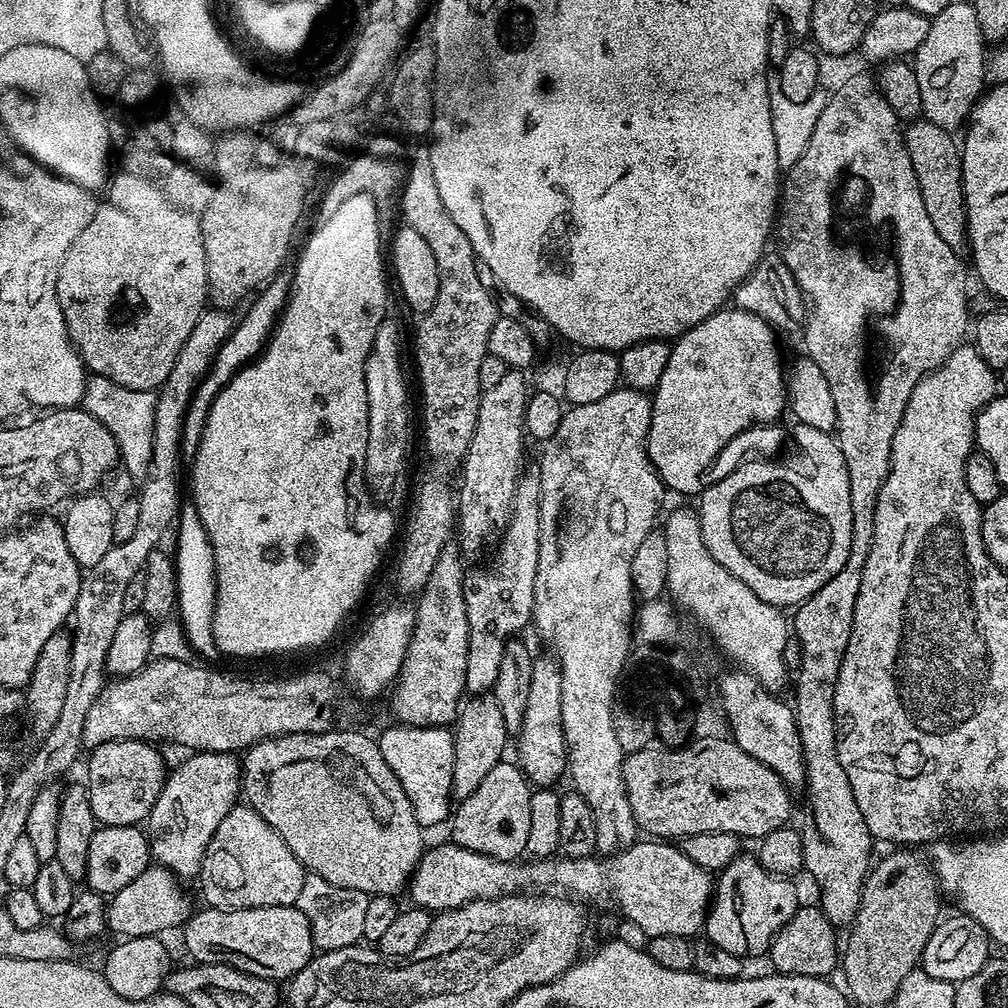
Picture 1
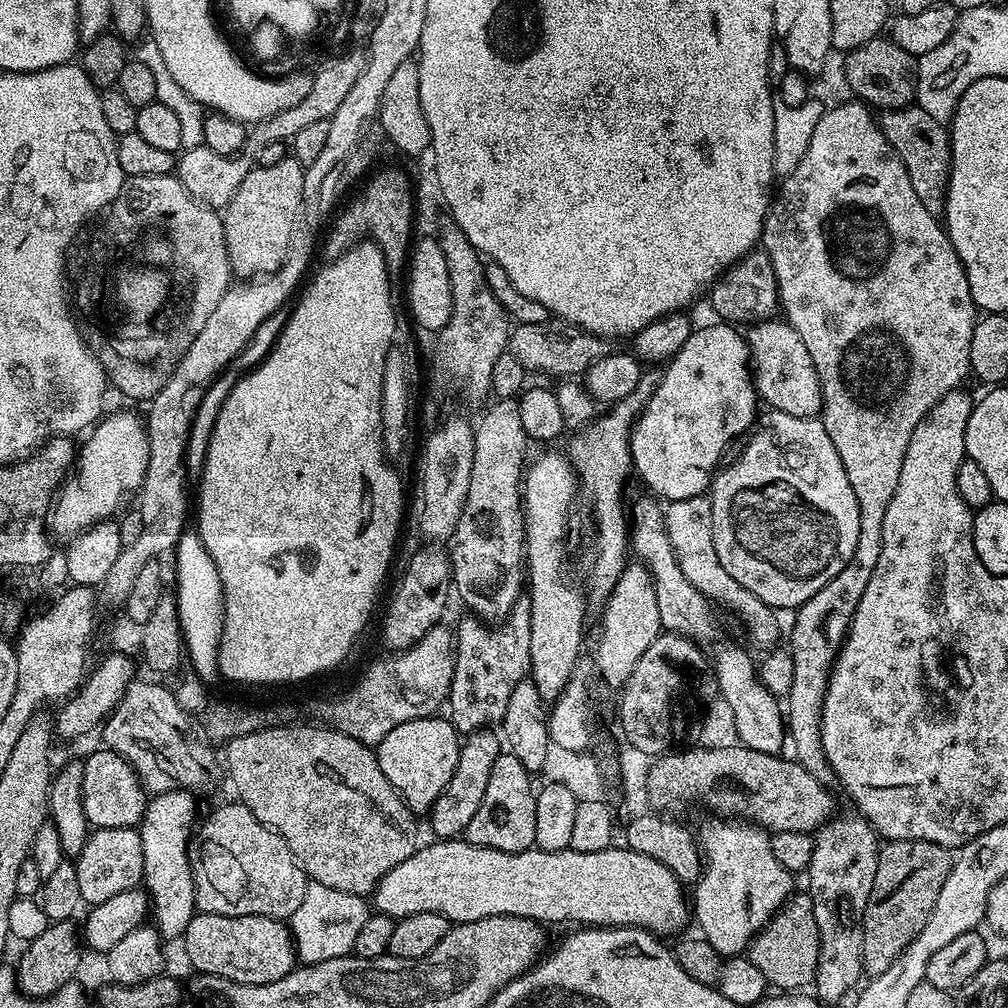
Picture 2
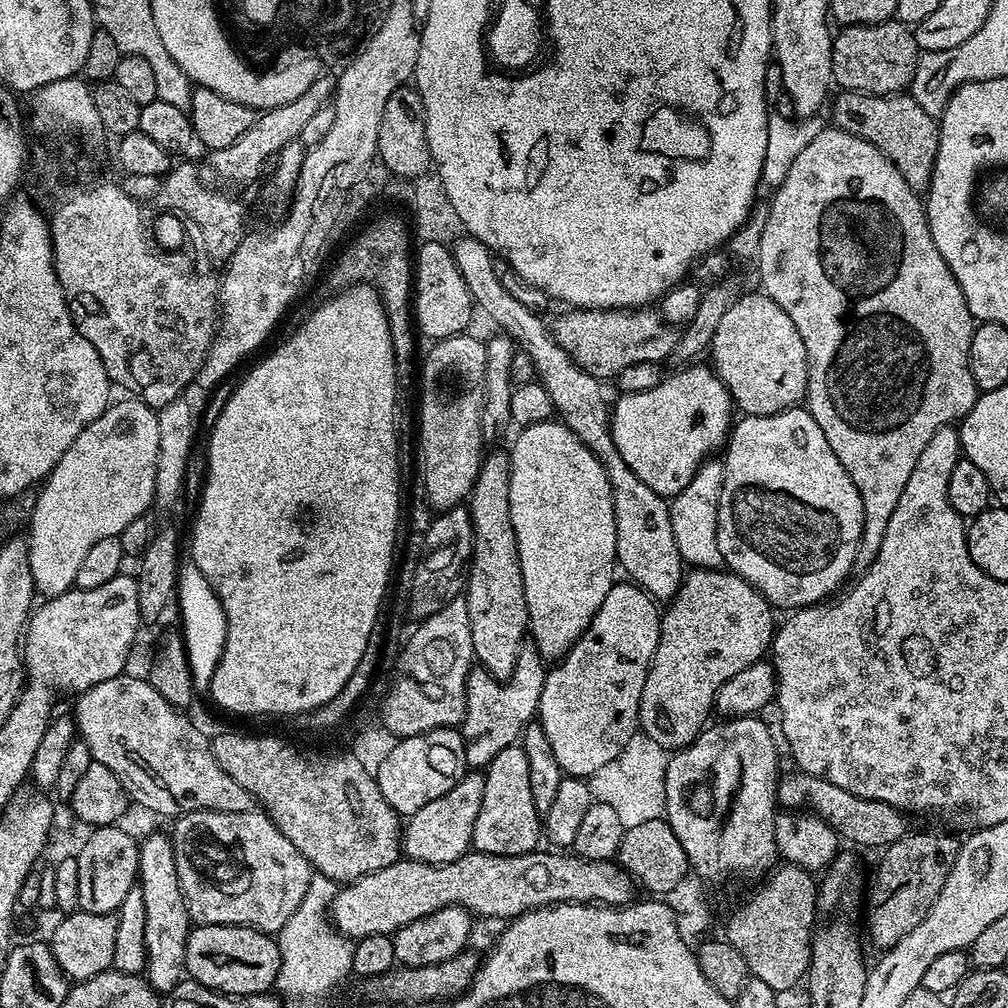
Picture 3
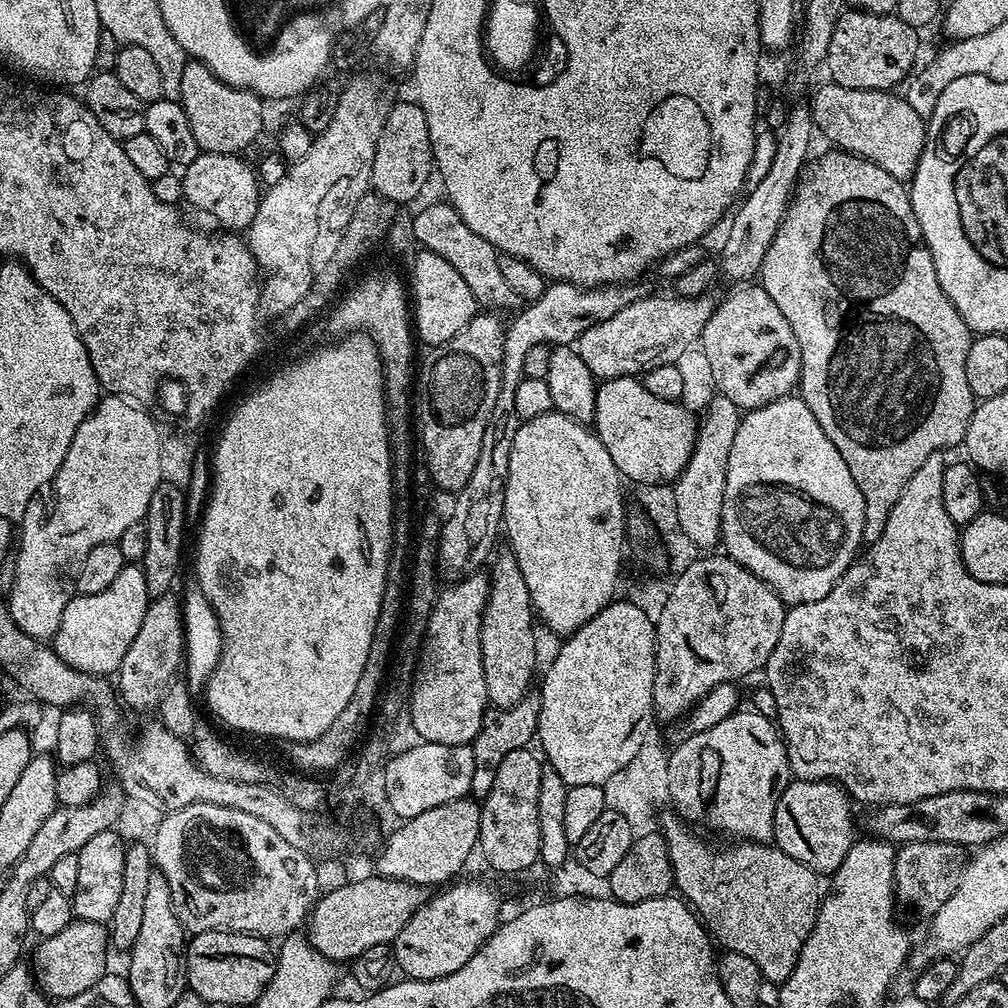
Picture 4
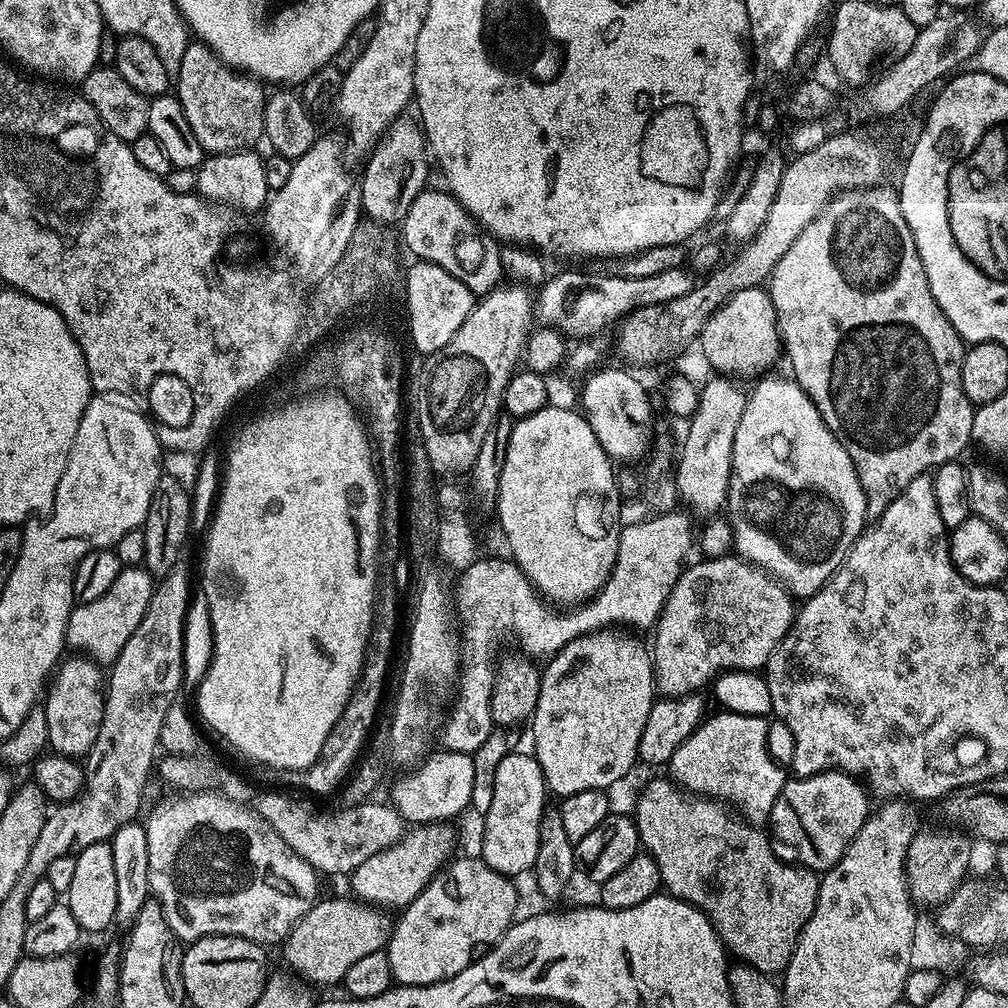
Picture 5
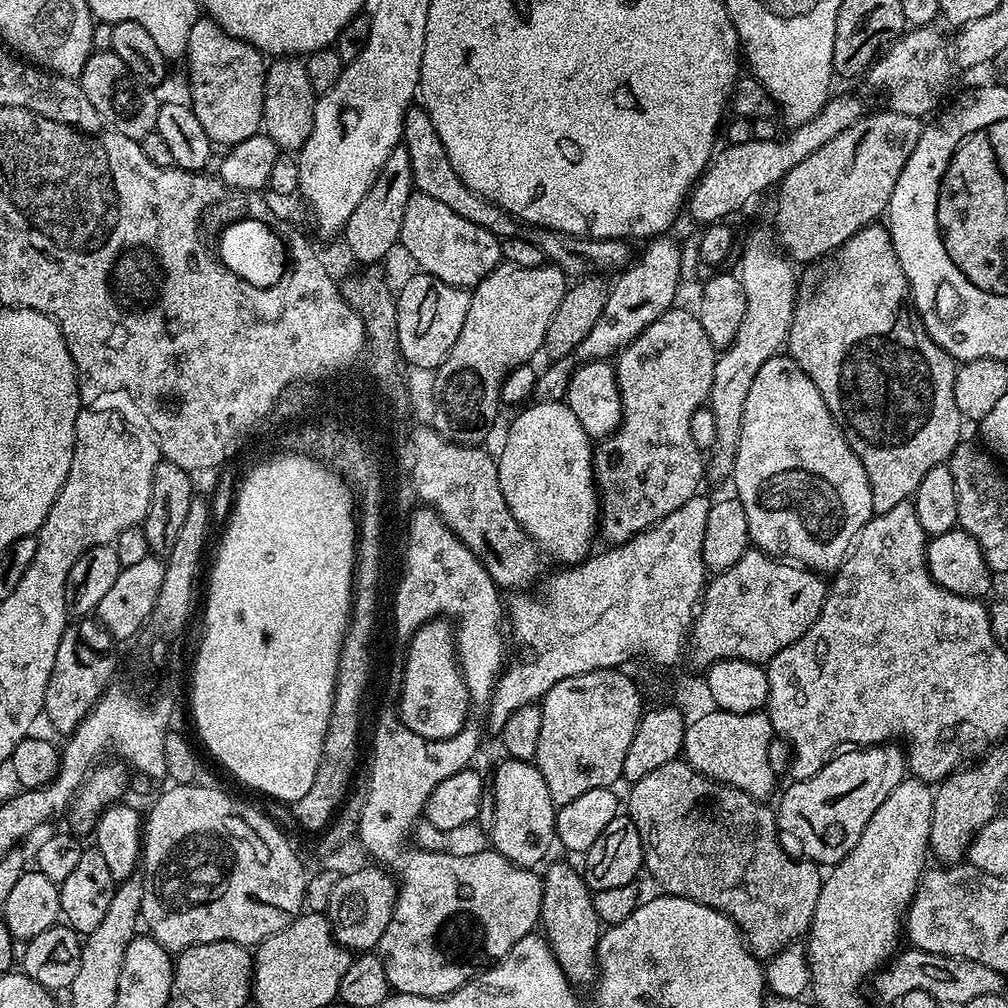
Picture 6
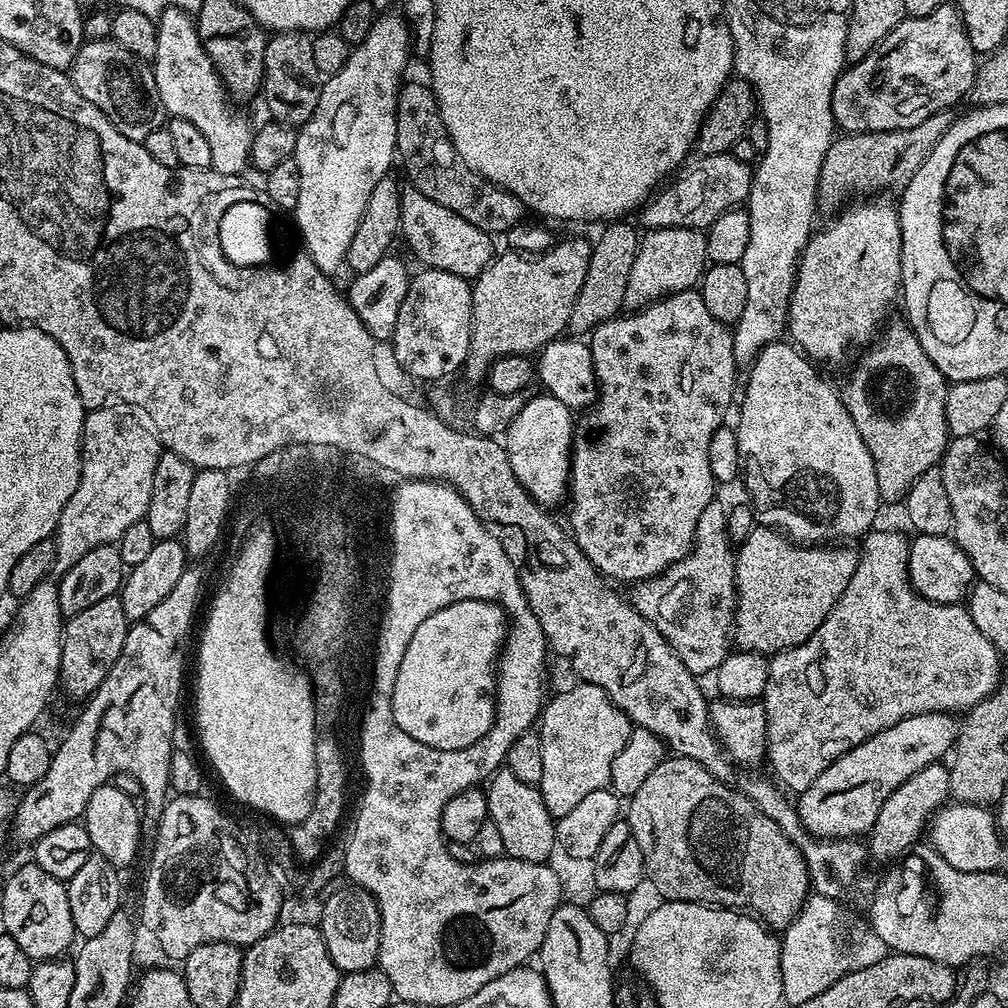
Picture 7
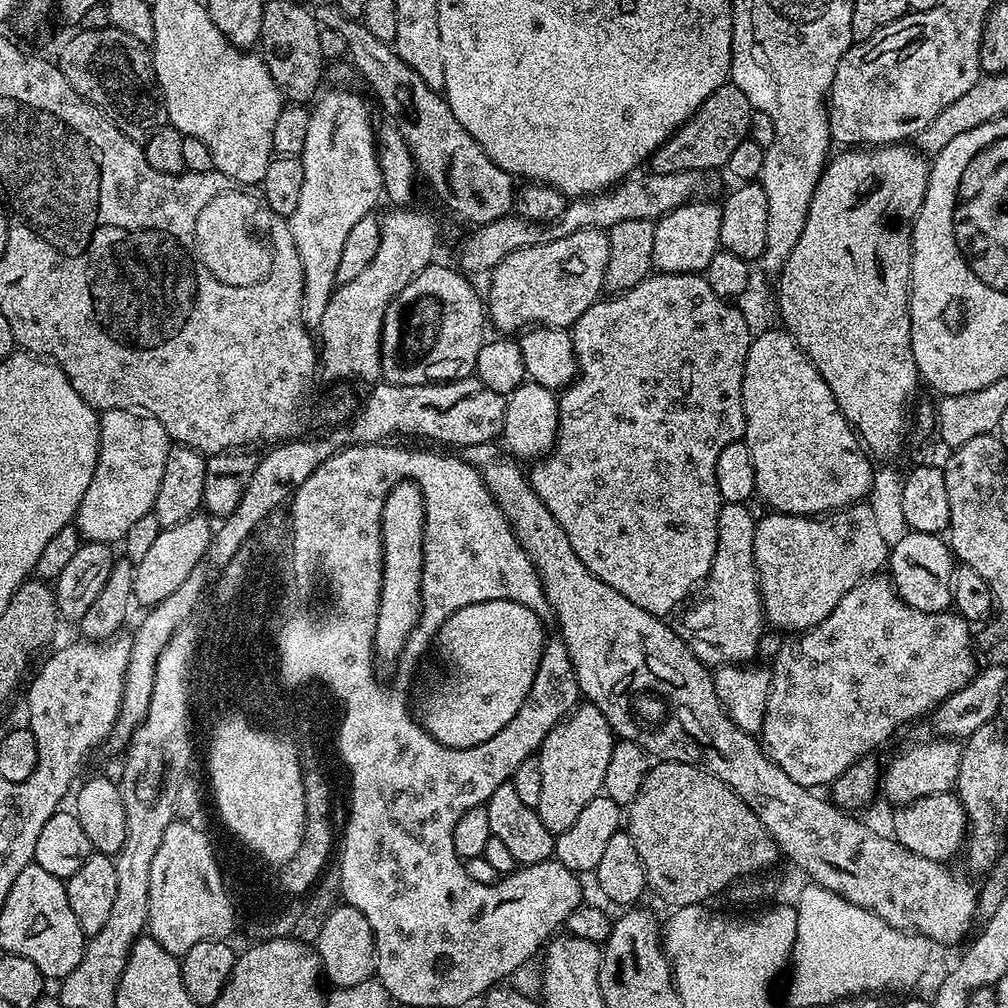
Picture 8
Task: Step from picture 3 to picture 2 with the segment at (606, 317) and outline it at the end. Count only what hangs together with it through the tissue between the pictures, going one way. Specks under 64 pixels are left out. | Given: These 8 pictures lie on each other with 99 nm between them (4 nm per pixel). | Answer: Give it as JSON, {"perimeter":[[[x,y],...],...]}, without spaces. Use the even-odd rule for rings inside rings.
{"perimeter":[[[549,318],[541,324],[516,324],[508,333],[507,351],[522,364],[525,373],[545,372],[548,376],[556,376],[561,372],[564,378],[580,378],[589,366],[609,354],[610,348],[604,344],[607,343],[603,336],[583,332],[562,319]]]}

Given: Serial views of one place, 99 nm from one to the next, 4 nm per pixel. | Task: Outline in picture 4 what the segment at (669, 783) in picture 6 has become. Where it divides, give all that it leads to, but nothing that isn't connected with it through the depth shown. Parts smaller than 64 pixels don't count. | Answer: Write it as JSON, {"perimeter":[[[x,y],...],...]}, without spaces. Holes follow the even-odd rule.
{"perimeter":[[[661,815],[658,824],[670,854],[675,891],[691,905],[697,917],[706,925],[711,939],[721,944],[721,949],[750,958],[767,983],[769,980],[773,986],[785,984],[798,962],[806,938],[816,924],[816,915],[822,903],[821,877],[810,866],[790,858],[790,854],[771,843],[732,842],[729,848],[720,848],[715,852],[700,844],[699,838],[688,829],[691,827],[679,815],[671,815]]]}

